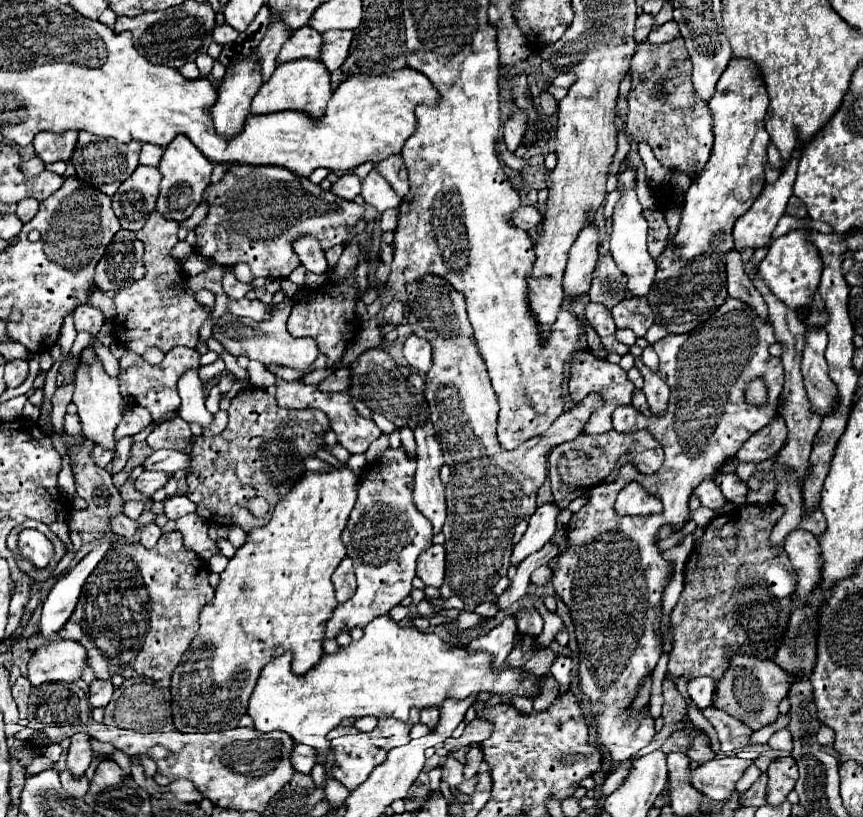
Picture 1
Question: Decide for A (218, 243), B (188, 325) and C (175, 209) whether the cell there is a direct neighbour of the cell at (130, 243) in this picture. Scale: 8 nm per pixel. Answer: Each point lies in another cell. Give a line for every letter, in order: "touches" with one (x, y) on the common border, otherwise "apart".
A: apart
B: touches (142, 264)
C: apart

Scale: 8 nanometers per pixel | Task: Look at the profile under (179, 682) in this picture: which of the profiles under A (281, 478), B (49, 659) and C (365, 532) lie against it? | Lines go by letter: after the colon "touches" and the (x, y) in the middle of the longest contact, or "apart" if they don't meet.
A: touches (277, 502)
B: apart
C: touches (348, 517)

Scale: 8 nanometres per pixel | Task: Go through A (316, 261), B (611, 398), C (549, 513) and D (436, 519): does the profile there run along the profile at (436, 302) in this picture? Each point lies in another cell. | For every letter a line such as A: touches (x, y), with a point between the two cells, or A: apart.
A: apart
B: touches (595, 410)
C: touches (511, 554)
D: touches (438, 441)

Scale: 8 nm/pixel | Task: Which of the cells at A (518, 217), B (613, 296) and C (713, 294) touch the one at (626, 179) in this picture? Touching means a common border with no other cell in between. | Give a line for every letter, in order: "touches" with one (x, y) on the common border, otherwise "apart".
A: apart
B: touches (622, 273)
C: touches (654, 277)

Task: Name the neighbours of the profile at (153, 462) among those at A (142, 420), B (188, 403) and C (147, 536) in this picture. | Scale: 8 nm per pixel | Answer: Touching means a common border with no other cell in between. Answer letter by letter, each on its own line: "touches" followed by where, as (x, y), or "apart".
A: apart
B: apart
C: apart

